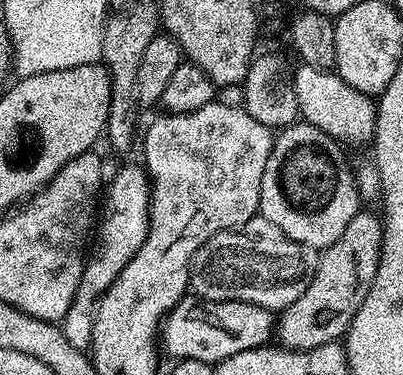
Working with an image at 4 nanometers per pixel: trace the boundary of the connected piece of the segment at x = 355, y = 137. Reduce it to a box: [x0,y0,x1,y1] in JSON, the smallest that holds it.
[292,63,376,146]

